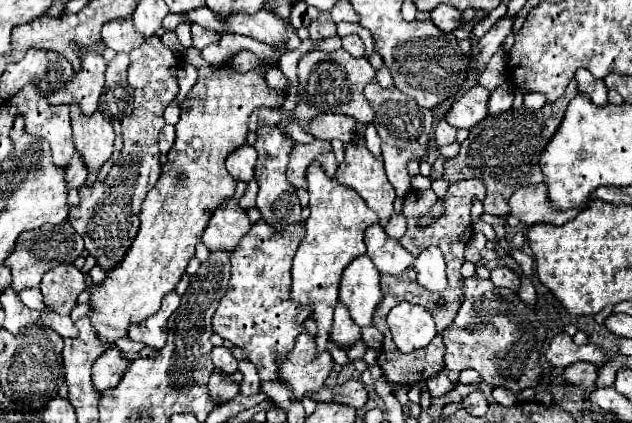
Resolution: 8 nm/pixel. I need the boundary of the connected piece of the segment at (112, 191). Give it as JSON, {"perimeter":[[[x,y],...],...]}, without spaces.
{"perimeter":[[[151,36],[143,42],[143,46],[135,48],[131,54],[131,64],[129,64],[129,86],[133,88],[133,112],[129,118],[123,118],[123,150],[119,160],[113,164],[111,172],[107,174],[107,178],[103,182],[95,182],[91,188],[81,186],[81,202],[79,206],[75,206],[69,212],[69,222],[73,224],[73,228],[77,230],[77,234],[83,236],[85,240],[85,248],[89,250],[91,256],[97,258],[99,266],[103,270],[109,270],[111,266],[115,266],[115,262],[119,262],[119,258],[127,252],[127,246],[131,246],[131,238],[135,238],[137,230],[139,230],[139,208],[147,196],[147,192],[157,184],[159,176],[161,176],[161,166],[159,166],[159,148],[157,148],[157,136],[161,132],[161,128],[165,126],[163,120],[163,110],[173,102],[175,94],[177,94],[177,78],[175,72],[179,68],[179,60],[177,56],[163,46],[159,36]]]}

